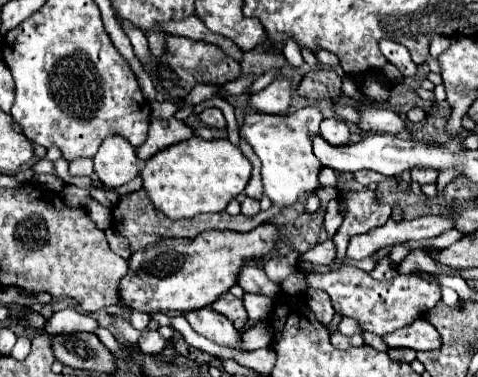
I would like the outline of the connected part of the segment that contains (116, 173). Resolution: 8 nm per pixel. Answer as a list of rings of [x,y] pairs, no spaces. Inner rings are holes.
[[[111,134],[103,140],[99,152],[93,156],[93,162],[99,180],[107,188],[119,188],[131,182],[141,170],[135,146],[119,134]]]

